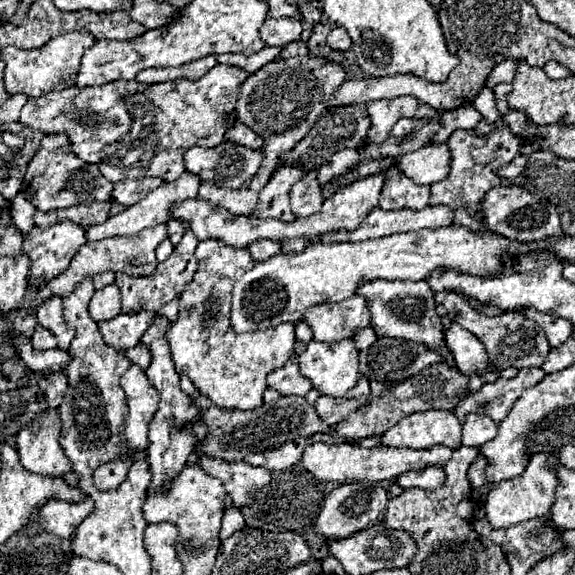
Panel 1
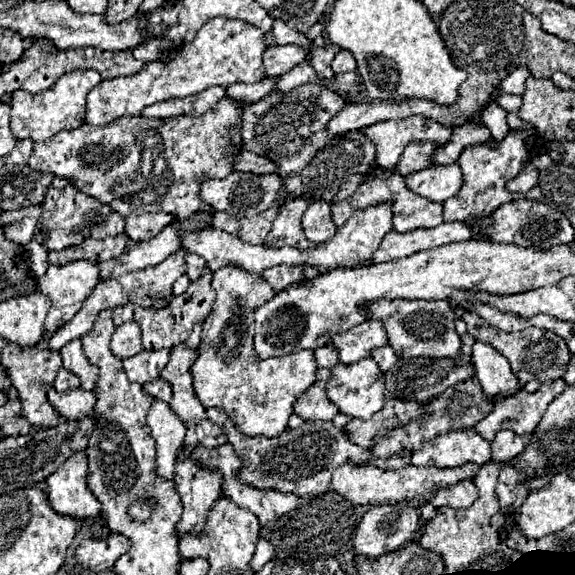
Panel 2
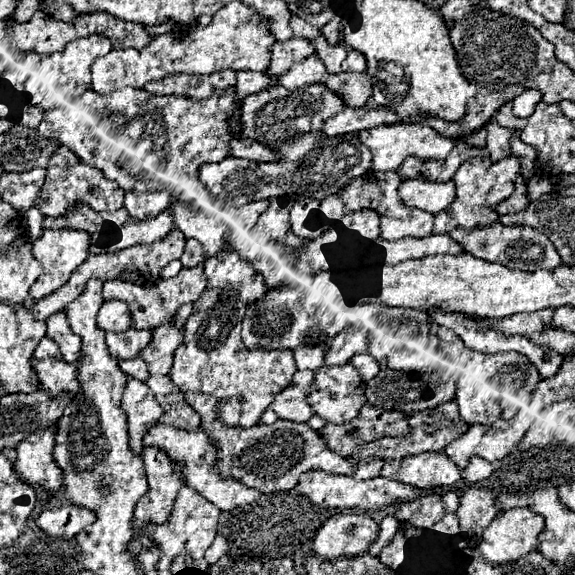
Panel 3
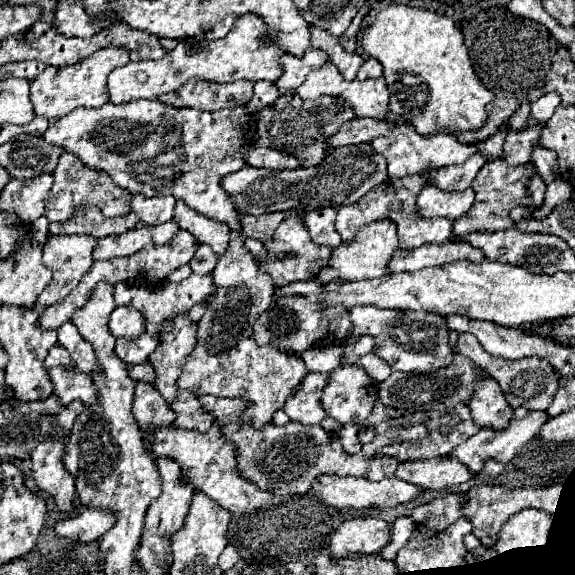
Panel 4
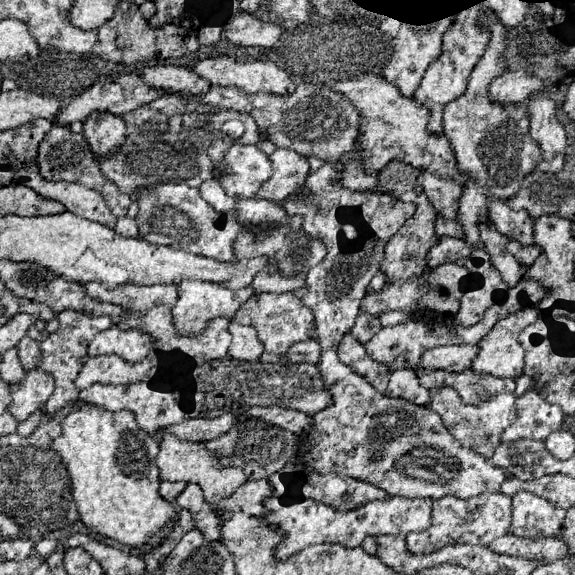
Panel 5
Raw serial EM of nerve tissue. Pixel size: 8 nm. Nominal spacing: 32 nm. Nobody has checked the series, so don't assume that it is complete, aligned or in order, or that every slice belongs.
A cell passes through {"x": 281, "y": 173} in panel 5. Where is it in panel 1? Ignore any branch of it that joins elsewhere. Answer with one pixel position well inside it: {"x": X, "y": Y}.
{"x": 288, "y": 380}

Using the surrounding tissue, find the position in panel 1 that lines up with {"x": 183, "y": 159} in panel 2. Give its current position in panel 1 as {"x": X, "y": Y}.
{"x": 174, "y": 126}

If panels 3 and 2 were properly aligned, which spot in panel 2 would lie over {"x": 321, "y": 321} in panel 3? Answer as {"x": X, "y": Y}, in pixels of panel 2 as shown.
{"x": 334, "y": 319}

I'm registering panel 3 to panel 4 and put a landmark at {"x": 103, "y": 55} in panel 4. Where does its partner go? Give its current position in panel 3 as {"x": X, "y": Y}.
{"x": 88, "y": 43}

